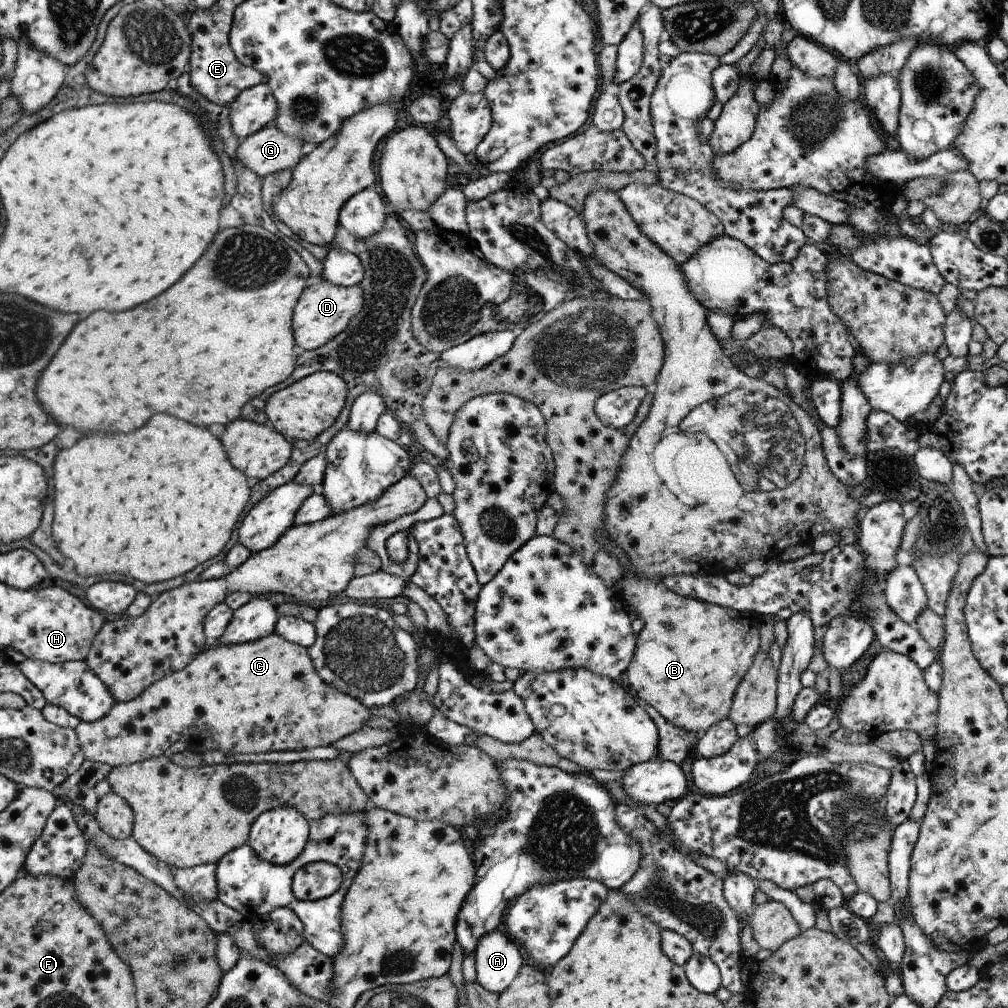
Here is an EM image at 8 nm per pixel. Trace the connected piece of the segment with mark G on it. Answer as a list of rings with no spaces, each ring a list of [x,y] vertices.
[[[273,124],[240,141],[238,164],[264,178],[282,170],[293,170],[302,158],[302,140],[286,136]]]

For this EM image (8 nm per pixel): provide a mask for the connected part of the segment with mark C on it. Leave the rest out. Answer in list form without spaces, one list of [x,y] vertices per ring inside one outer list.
[[[274,632],[265,638],[260,638],[253,642],[244,642],[243,644],[214,643],[210,645],[201,654],[198,654],[198,657],[194,658],[183,670],[162,678],[162,681],[154,682],[153,685],[148,686],[140,696],[133,700],[115,703],[112,708],[110,708],[110,712],[101,720],[90,722],[81,721],[80,724],[78,724],[76,732],[77,739],[85,754],[85,760],[105,763],[114,768],[121,765],[130,766],[164,755],[164,752],[178,741],[186,743],[188,750],[194,753],[201,753],[204,748],[208,748],[208,750],[224,750],[224,752],[232,752],[233,754],[247,754],[328,747],[329,745],[334,745],[334,742],[337,742],[340,738],[344,738],[344,736],[348,736],[348,734],[352,734],[352,732],[358,732],[358,730],[366,727],[366,723],[371,717],[368,707],[358,702],[356,698],[350,697],[348,694],[343,694],[340,690],[335,690],[318,675],[317,668],[314,667],[313,658],[309,655],[308,648],[300,646],[300,644],[295,644],[294,642],[289,642]]]

